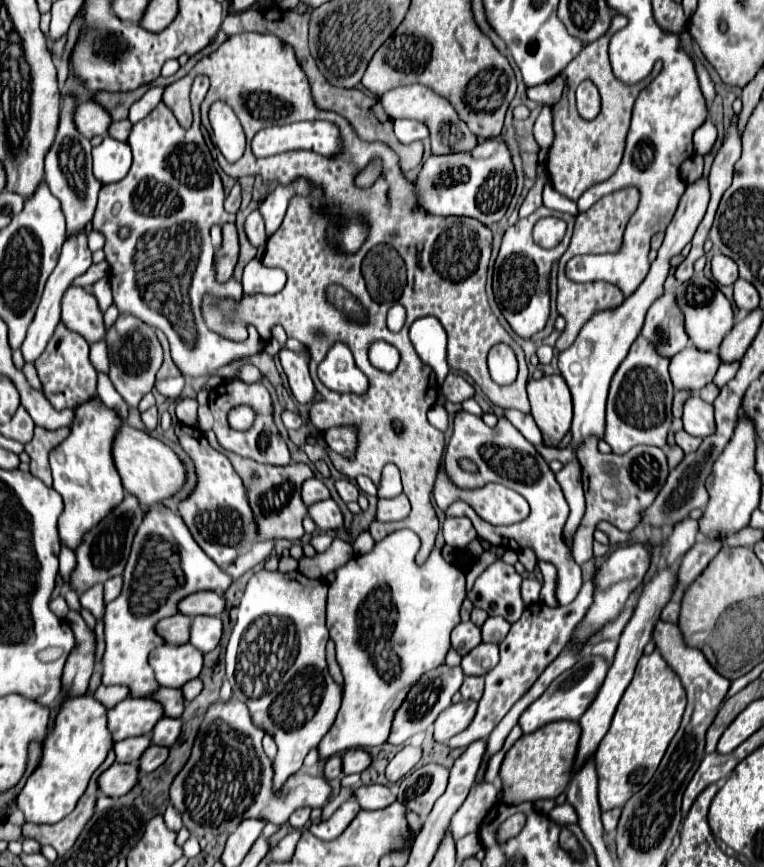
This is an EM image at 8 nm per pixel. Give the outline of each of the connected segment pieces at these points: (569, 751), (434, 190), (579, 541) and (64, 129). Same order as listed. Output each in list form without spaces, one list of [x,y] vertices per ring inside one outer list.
[[[554,721],[540,727],[534,733],[522,735],[504,755],[500,765],[502,779],[502,803],[518,805],[524,801],[554,799],[570,783],[574,757],[580,739],[580,725],[574,721]]]
[[[484,139],[470,153],[432,155],[414,179],[414,189],[420,211],[440,217],[472,217],[484,225],[492,225],[504,217],[516,189],[510,151],[496,139]]]
[[[584,439],[578,445],[578,459],[582,465],[582,481],[586,495],[586,511],[582,523],[578,525],[578,531],[574,533],[572,549],[574,561],[578,565],[592,559],[592,533],[598,521],[608,521],[620,531],[634,529],[640,523],[640,511],[652,505],[668,477],[668,459],[660,447],[638,445],[626,455],[602,455],[596,445],[598,439]]]
[[[66,97],[60,113],[60,127],[56,133],[56,141],[46,155],[46,177],[44,177],[50,193],[60,201],[66,219],[68,237],[80,233],[92,221],[96,201],[98,201],[98,191],[102,187],[102,183],[92,173],[92,155],[90,155],[92,145],[86,137],[78,133],[72,115],[74,115],[74,97]]]

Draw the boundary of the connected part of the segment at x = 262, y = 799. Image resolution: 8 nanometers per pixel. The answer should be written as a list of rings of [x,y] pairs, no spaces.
[[[242,701],[212,703],[198,727],[190,759],[176,775],[170,787],[170,801],[182,815],[184,827],[196,837],[214,837],[226,829],[236,829],[242,819],[262,817],[274,825],[282,825],[300,807],[324,807],[332,795],[332,787],[322,777],[298,771],[286,781],[280,793],[272,791],[272,761],[262,749],[264,731],[250,719]]]

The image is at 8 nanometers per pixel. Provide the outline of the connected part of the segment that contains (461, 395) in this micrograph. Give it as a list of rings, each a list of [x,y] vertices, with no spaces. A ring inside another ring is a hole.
[[[448,373],[442,389],[444,389],[446,399],[452,403],[462,403],[462,401],[474,397],[474,387],[458,373]]]

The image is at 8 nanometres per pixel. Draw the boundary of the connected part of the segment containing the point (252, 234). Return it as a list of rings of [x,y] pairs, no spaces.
[[[258,211],[250,213],[246,223],[244,223],[244,233],[248,237],[248,241],[254,245],[254,247],[260,247],[266,243],[266,233],[264,233],[264,221],[260,217]]]

